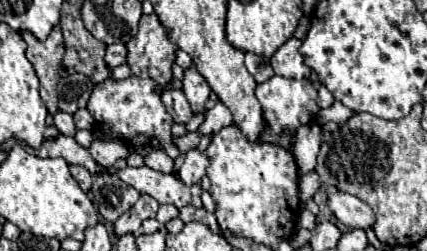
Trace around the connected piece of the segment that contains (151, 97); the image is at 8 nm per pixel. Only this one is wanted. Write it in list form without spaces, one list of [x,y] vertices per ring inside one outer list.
[[[131,75],[131,77],[123,79],[123,81],[107,79],[107,81],[99,83],[99,85],[95,85],[87,109],[93,113],[97,123],[105,123],[105,127],[115,131],[121,139],[131,139],[131,137],[139,135],[139,133],[159,137],[163,151],[169,157],[177,159],[179,149],[173,145],[173,135],[171,135],[173,119],[169,117],[169,113],[165,111],[159,95],[155,93],[153,79],[139,79],[135,75]]]

